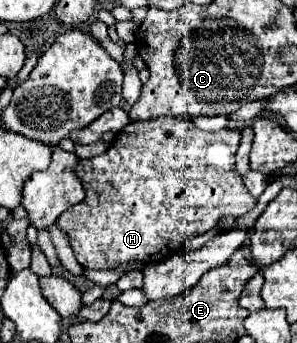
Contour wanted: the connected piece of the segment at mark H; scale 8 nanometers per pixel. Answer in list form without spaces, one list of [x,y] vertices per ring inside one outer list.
[[[155,117],[155,119],[147,119],[147,121],[133,121],[129,123],[121,133],[117,133],[115,141],[111,143],[111,147],[97,157],[91,159],[81,159],[75,165],[75,175],[81,179],[83,189],[85,189],[85,199],[77,205],[73,205],[73,209],[67,209],[67,213],[63,213],[57,221],[57,225],[65,231],[69,245],[77,257],[77,261],[85,267],[85,269],[109,269],[115,265],[123,265],[129,261],[139,261],[139,263],[159,263],[165,261],[167,257],[171,257],[173,253],[181,251],[181,245],[187,245],[191,239],[195,239],[197,235],[213,229],[219,221],[219,217],[225,215],[233,215],[233,217],[241,217],[243,213],[247,213],[249,209],[255,207],[255,199],[249,195],[247,187],[243,185],[243,179],[235,173],[235,154],[241,141],[241,131],[239,129],[221,129],[221,131],[201,131],[197,129],[189,119],[185,117]]]

